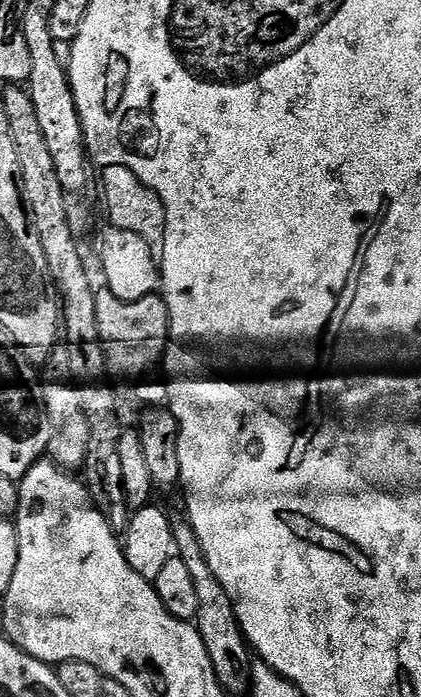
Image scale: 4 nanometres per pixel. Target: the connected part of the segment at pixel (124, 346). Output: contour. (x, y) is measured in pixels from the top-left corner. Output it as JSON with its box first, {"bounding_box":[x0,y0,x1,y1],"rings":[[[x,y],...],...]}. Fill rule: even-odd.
{"bounding_box":[94,286,172,381],"rings":[[[107,286],[101,287],[96,294],[94,310],[98,310],[98,334],[102,338],[104,357],[108,363],[108,372],[120,380],[139,381],[143,372],[148,372],[156,363],[161,363],[168,350],[168,333],[172,327],[166,302],[158,294],[149,294],[137,300],[123,300]]]}

